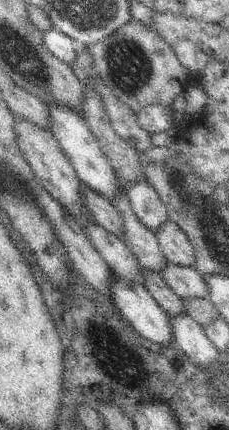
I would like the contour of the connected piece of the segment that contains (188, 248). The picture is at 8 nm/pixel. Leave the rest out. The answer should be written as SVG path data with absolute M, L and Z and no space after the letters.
M169 219L163 229L157 233L168 261L177 265L195 266L198 263L197 252L191 238L179 223Z

